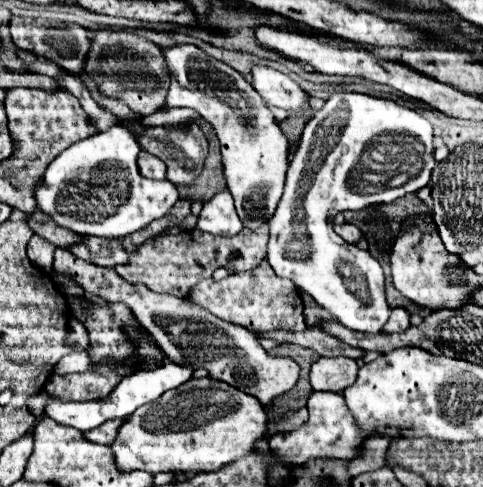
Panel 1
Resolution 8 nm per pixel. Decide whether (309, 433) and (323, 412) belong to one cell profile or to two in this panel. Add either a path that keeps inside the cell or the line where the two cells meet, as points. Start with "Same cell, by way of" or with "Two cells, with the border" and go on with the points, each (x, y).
Same cell, by way of (329, 429)

